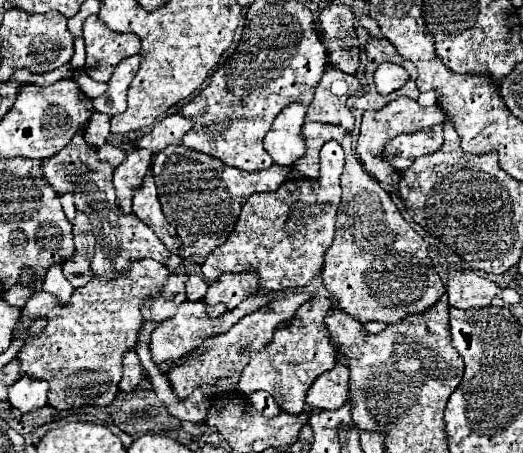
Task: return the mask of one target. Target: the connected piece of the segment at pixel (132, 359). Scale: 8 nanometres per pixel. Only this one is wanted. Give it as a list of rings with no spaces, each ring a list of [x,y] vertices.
[[[129,351],[123,357],[123,377],[119,383],[121,391],[133,391],[141,381],[143,381],[143,367],[139,363],[139,357],[135,351]]]

